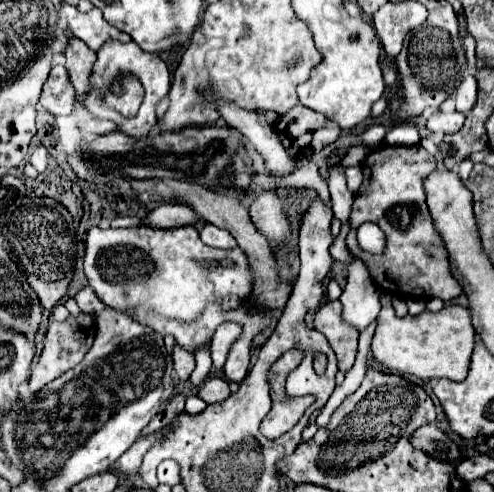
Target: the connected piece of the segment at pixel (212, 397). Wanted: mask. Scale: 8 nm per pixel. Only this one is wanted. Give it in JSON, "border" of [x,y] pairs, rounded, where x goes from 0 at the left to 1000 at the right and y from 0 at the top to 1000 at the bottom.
{"border":[[[427,768],[427,772],[419,772],[419,776],[403,789],[403,797],[399,797],[399,805],[411,809],[419,821],[451,817],[451,813],[464,809],[464,801],[468,801],[468,797],[464,797],[464,780],[460,780],[455,768]]]}

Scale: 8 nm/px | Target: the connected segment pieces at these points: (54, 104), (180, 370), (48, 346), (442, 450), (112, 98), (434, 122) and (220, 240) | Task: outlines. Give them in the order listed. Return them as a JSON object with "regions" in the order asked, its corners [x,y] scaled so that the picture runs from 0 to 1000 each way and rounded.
{"regions":[[[[107,134],[99,163],[87,175],[79,207],[103,232],[144,232],[152,220],[152,187],[132,134]]],[[[366,703],[350,707],[350,736],[354,736],[354,756],[362,772],[383,772],[387,756],[395,752],[395,728],[387,715],[370,711]]],[[[164,636],[164,642],[140,642],[132,654],[103,654],[95,683],[91,683],[91,707],[83,720],[83,736],[75,748],[63,752],[59,789],[67,797],[79,797],[87,785],[107,776],[115,764],[132,760],[136,752],[156,744],[188,699],[194,679],[192,663],[190,642],[176,636]]],[[[860,862],[836,878],[832,894],[836,911],[864,919],[868,927],[897,935],[897,939],[917,939],[925,943],[933,931],[933,919],[925,911],[925,898],[913,894],[905,882],[897,882],[881,862]]],[[[253,154],[245,171],[229,179],[221,195],[213,195],[213,211],[245,228],[249,236],[273,236],[289,203],[289,179],[273,154]]],[[[885,228],[864,244],[864,260],[872,268],[897,268],[897,272],[917,272],[929,268],[941,252],[941,232],[933,228]]],[[[415,455],[415,459],[403,467],[403,476],[407,476],[407,488],[411,488],[419,500],[431,500],[431,504],[468,508],[468,504],[480,500],[476,484],[472,484],[464,472],[455,472],[455,467],[447,467],[447,463],[431,459],[431,455]]]]}

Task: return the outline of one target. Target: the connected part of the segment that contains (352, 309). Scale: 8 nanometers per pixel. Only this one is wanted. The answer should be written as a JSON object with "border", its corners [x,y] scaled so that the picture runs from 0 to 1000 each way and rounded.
{"border":[[[715,522],[715,537],[706,537],[702,545],[702,581],[686,606],[694,618],[694,650],[731,675],[763,650],[763,638],[771,630],[771,589],[763,585],[763,577],[755,577],[739,537],[727,524]]]}

